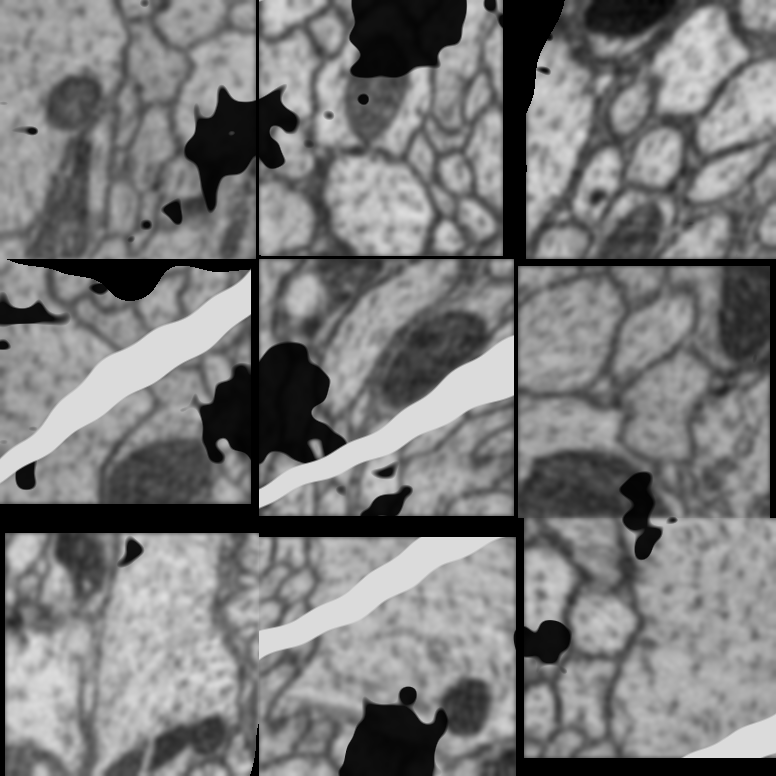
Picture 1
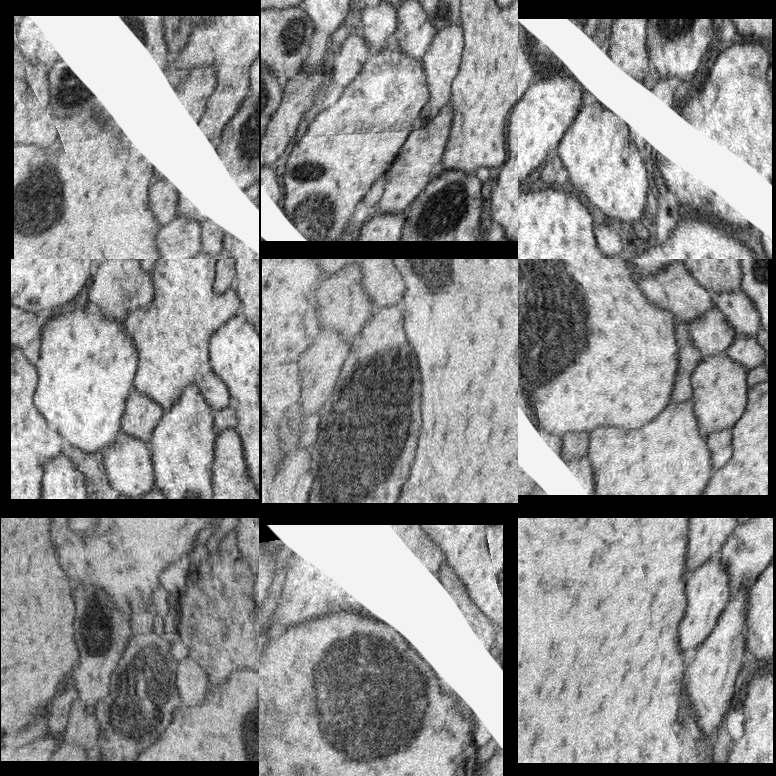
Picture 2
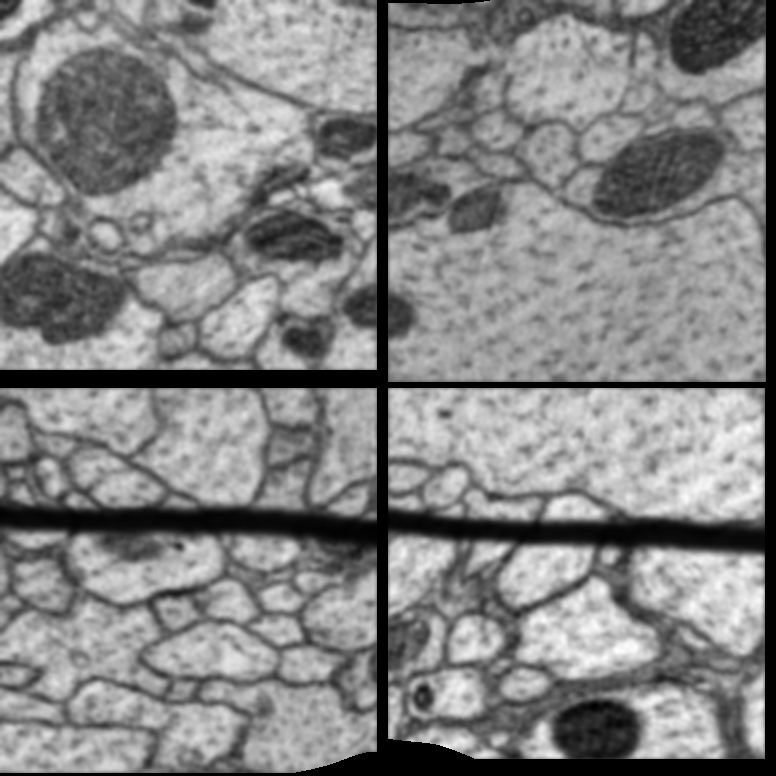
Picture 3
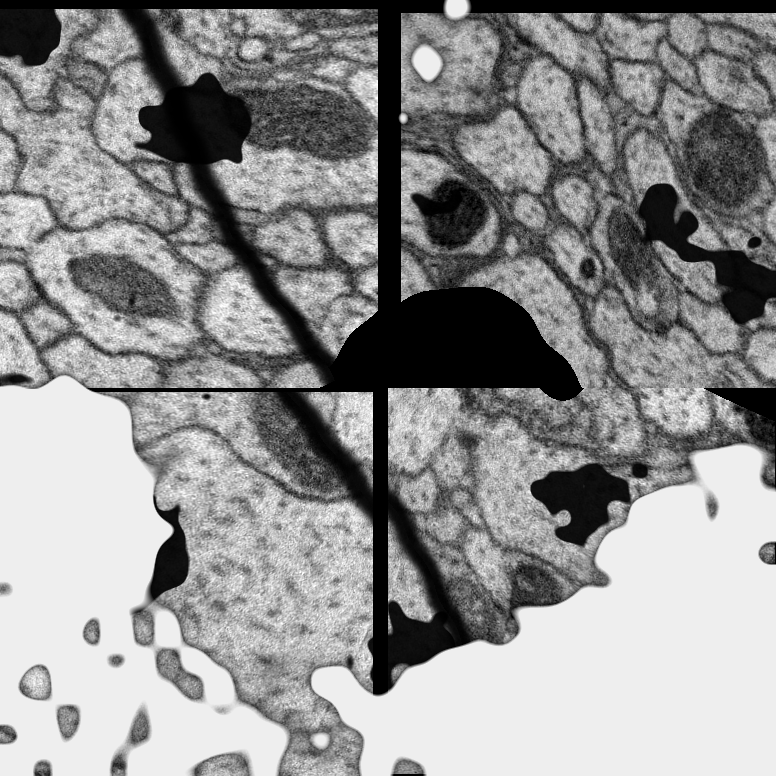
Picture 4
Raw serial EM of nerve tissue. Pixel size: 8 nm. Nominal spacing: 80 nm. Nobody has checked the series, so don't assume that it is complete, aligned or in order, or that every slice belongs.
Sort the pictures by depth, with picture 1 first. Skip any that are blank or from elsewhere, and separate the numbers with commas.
1, 4, 3, 2

